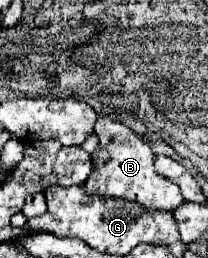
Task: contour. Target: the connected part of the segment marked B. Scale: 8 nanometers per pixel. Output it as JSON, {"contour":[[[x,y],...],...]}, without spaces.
{"contour":[[[99,118],[95,122],[95,134],[99,138],[99,146],[109,152],[109,160],[103,166],[97,166],[85,182],[85,192],[91,196],[107,196],[107,198],[125,198],[137,202],[145,210],[175,210],[185,200],[179,192],[179,186],[161,178],[153,170],[153,158],[149,144],[143,142],[131,128],[111,118]]]}

